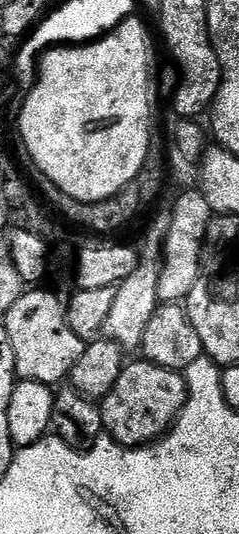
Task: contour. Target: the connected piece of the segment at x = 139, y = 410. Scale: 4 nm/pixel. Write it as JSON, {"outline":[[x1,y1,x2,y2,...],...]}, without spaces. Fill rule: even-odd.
{"outline":[[128,362,124,366,117,377,117,385,113,385,111,392,101,401,104,432,125,448,145,447,156,439,162,439,170,431,187,400,187,381,180,372,170,371,156,363,138,362]]}

